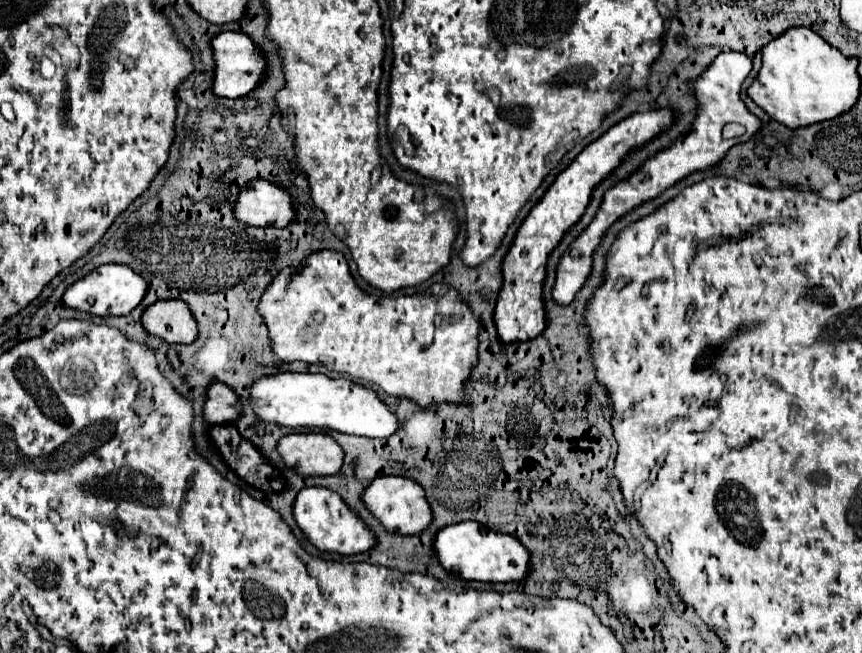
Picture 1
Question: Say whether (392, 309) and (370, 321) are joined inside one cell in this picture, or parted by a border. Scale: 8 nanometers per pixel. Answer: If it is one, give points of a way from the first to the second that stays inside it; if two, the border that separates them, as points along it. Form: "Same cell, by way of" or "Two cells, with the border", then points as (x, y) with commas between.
Same cell, by way of (381, 315)

